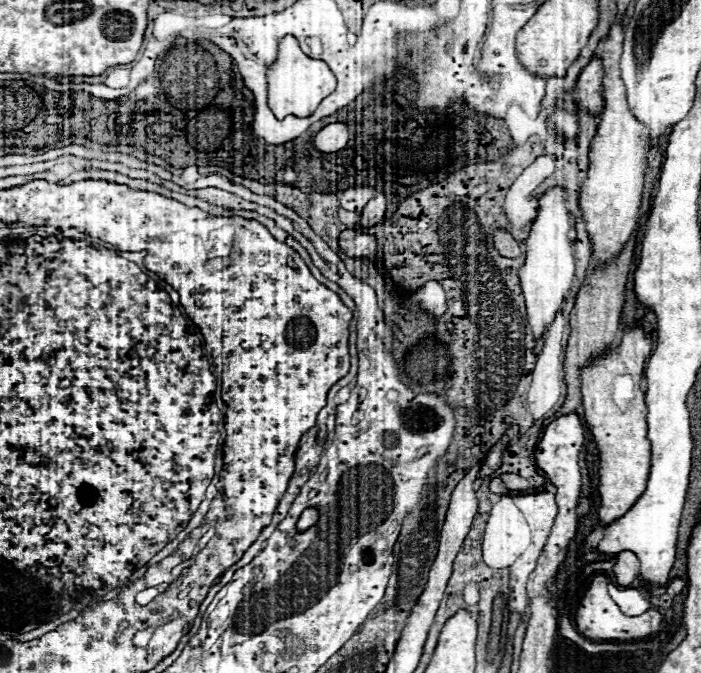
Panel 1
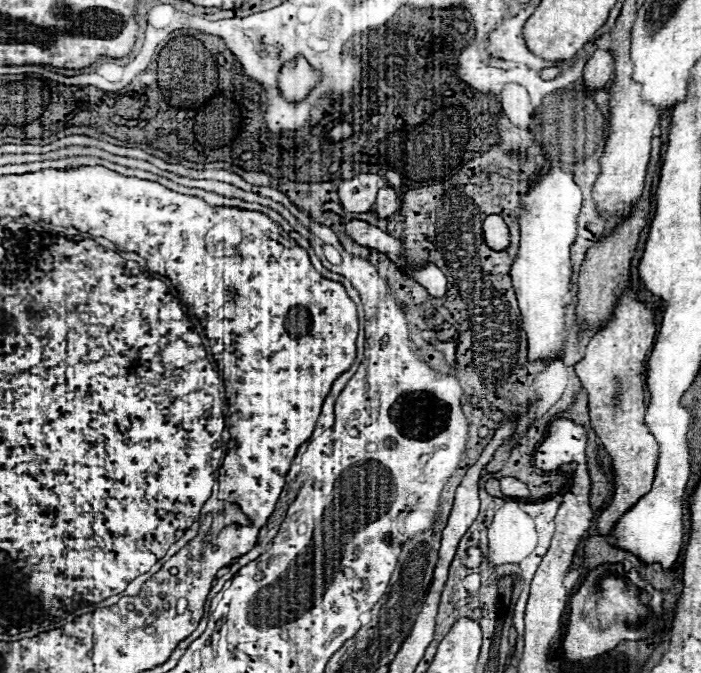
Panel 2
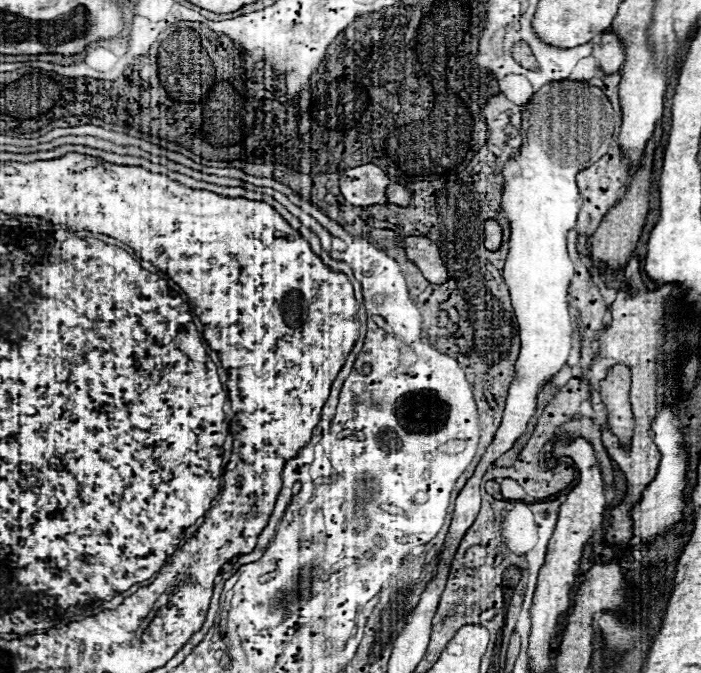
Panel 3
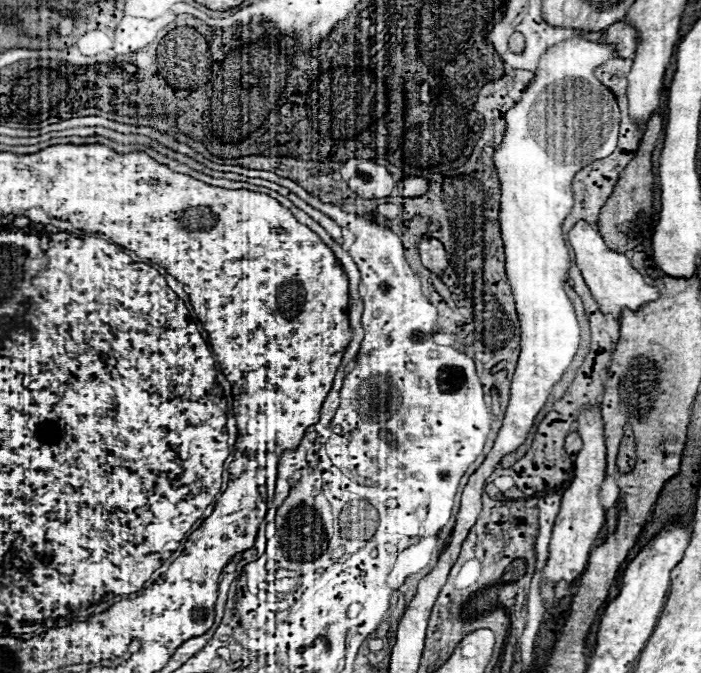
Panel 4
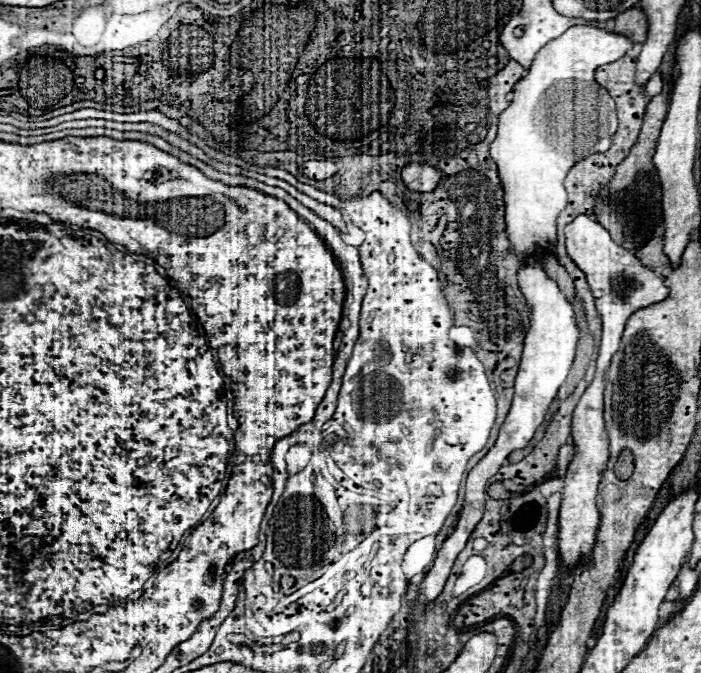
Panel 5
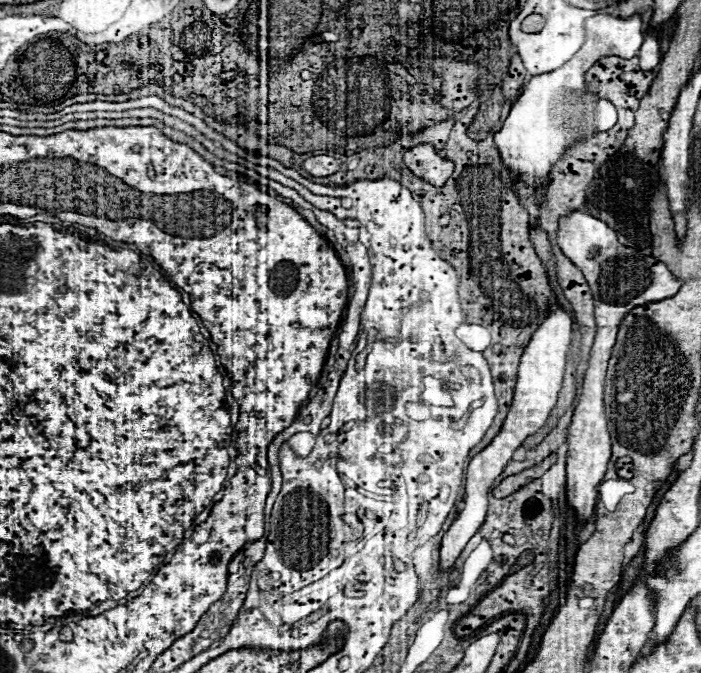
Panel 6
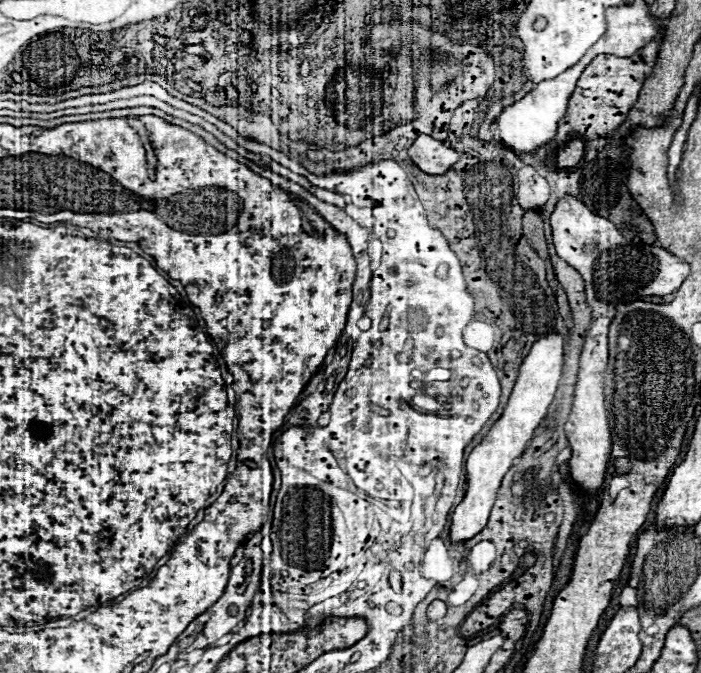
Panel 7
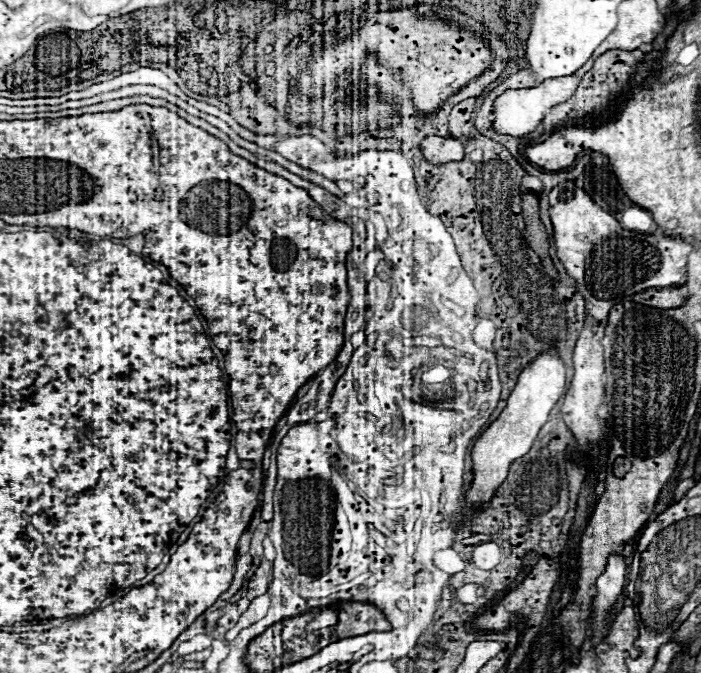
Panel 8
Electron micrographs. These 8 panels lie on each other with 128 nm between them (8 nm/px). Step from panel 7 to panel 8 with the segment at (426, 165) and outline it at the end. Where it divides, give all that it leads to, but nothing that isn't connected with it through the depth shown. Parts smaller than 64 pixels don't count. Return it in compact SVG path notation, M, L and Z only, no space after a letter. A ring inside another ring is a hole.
M428 136L420 144L422 154L428 162L440 164L450 160L460 160L464 156L464 144L456 138L444 138L444 136Z

